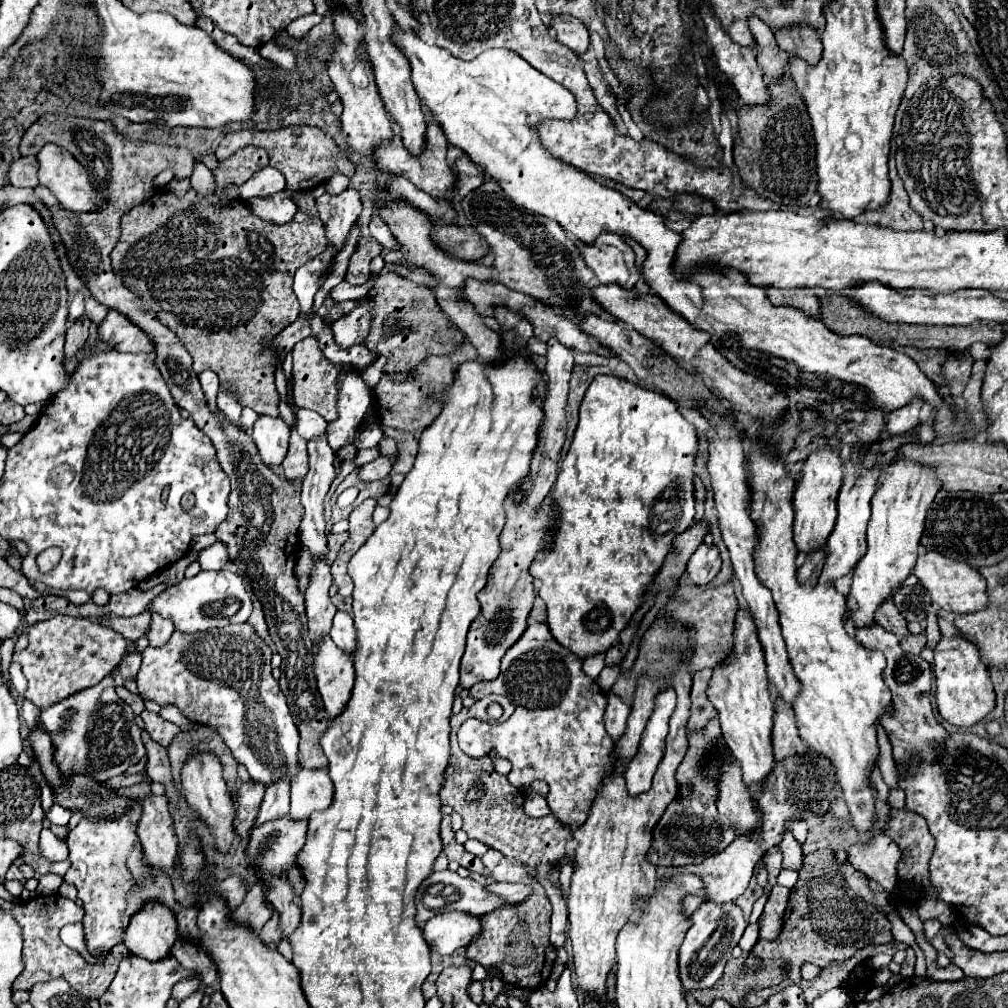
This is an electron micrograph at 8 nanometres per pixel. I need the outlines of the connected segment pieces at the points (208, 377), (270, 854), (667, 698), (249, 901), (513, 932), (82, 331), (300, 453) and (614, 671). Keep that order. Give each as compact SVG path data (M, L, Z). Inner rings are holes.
M207 369L207 371L203 371L198 378L199 381L201 381L201 387L203 387L205 395L207 395L207 399L209 399L209 405L211 405L211 409L215 411L215 409L217 409L215 397L217 397L217 389L219 389L219 377L217 377L217 373Z
M289 813L251 831L247 859L253 867L267 873L281 873L295 863L295 855L305 845L307 819L293 821Z
M673 689L659 693L655 699L655 711L643 733L639 753L633 757L633 761L627 765L627 771L625 771L629 793L643 793L651 787L653 773L663 757L663 745L665 745L669 717L673 709L675 709Z
M255 883L249 893L245 895L243 903L233 911L233 921L241 921L243 925L253 927L257 933L265 925L265 921L271 917L273 907L265 899L265 891L261 883Z
M541 891L541 903L535 903L531 899L515 907L501 907L489 915L483 915L481 917L483 933L475 943L467 947L467 957L475 963L481 963L489 975L497 971L501 979L513 987L539 989L549 979L557 957L557 951L549 941L549 919L551 919L551 905L543 891ZM539 915L541 923L537 925Z
M83 315L75 323L69 325L67 335L65 335L65 357L73 357L85 343L87 333L89 333L89 319Z
M293 423L293 429L291 429L291 445L289 445L289 453L285 457L285 461L281 463L281 473L285 479L293 481L293 479L303 479L305 473L307 473L307 441L303 437L299 437L297 425Z
M605 667L597 679L597 685L601 687L601 691L609 691L617 681L617 677L619 677L619 667Z

